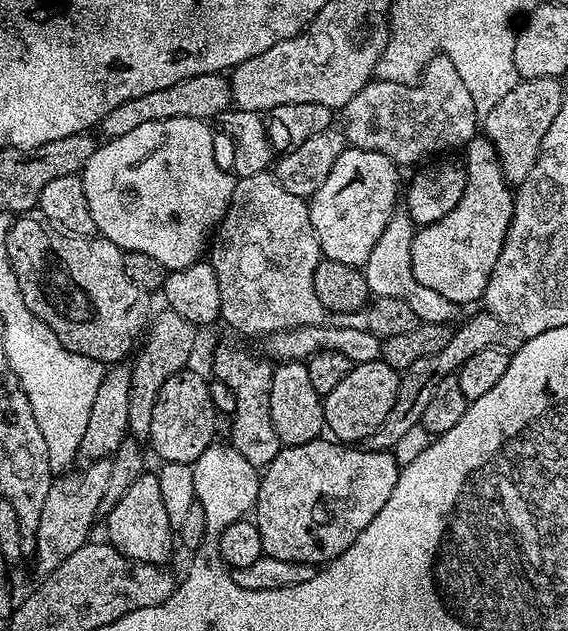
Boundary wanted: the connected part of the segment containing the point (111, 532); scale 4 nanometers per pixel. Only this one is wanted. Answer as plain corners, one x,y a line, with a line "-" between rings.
144,471
143,475
137,478
137,482
133,482
133,486
129,486
129,490
125,490
125,494
121,494
121,502
117,502
117,506
113,506
113,510
106,513
105,520
107,520
106,539
121,555
128,556
129,559
137,562
166,565
166,560
171,556
173,529
169,522
169,514
165,514
165,502
161,498
159,478
154,471

